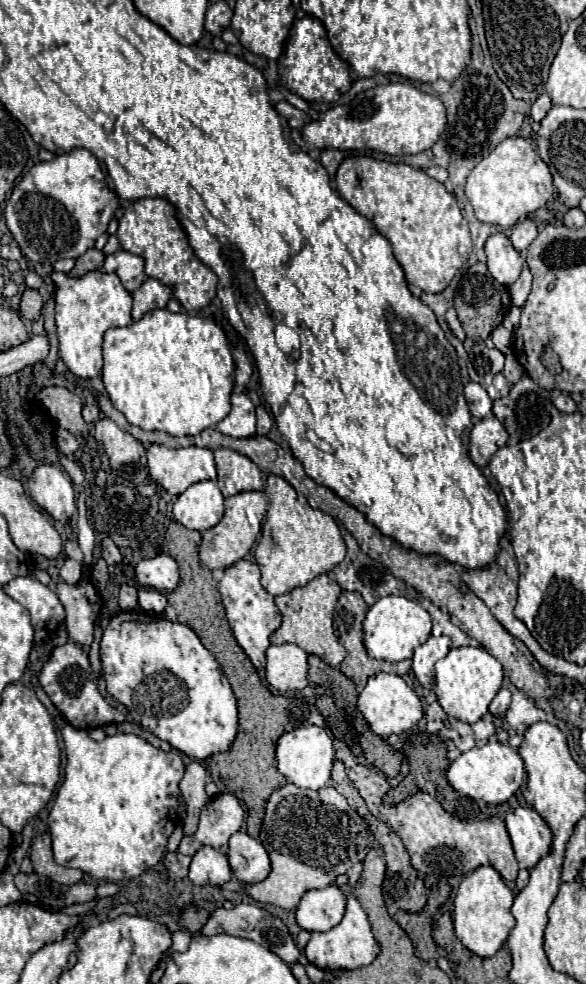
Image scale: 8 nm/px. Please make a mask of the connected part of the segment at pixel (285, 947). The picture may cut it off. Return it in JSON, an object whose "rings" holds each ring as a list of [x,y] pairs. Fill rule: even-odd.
{"rings":[[[238,904],[238,906],[234,906],[232,910],[218,908],[218,910],[210,916],[210,920],[206,922],[206,926],[202,928],[202,934],[214,936],[214,934],[222,934],[222,932],[224,932],[224,934],[230,934],[230,936],[254,940],[256,944],[260,944],[260,946],[272,950],[274,954],[278,954],[286,964],[296,964],[296,962],[300,962],[300,958],[302,958],[302,954],[300,954],[296,942],[292,940],[292,936],[290,936],[290,932],[288,932],[286,924],[284,924],[280,918],[272,916],[268,910],[258,908],[258,906],[254,906],[254,904]]]}

